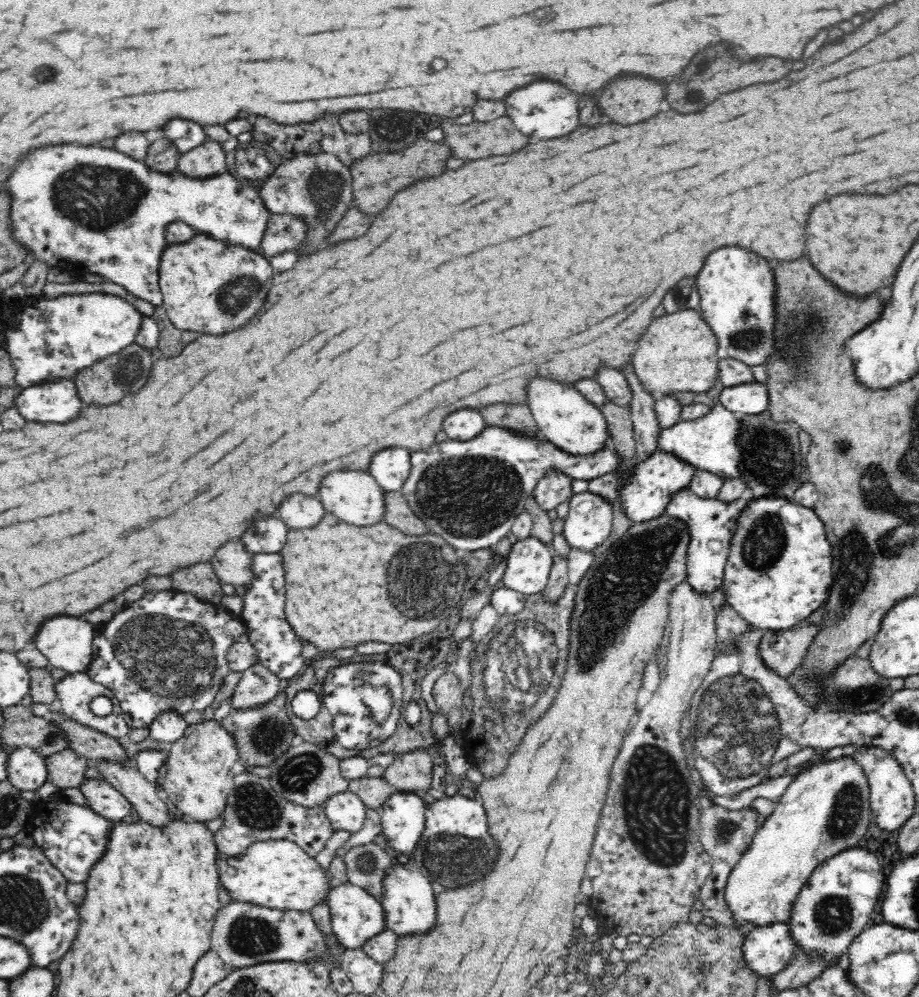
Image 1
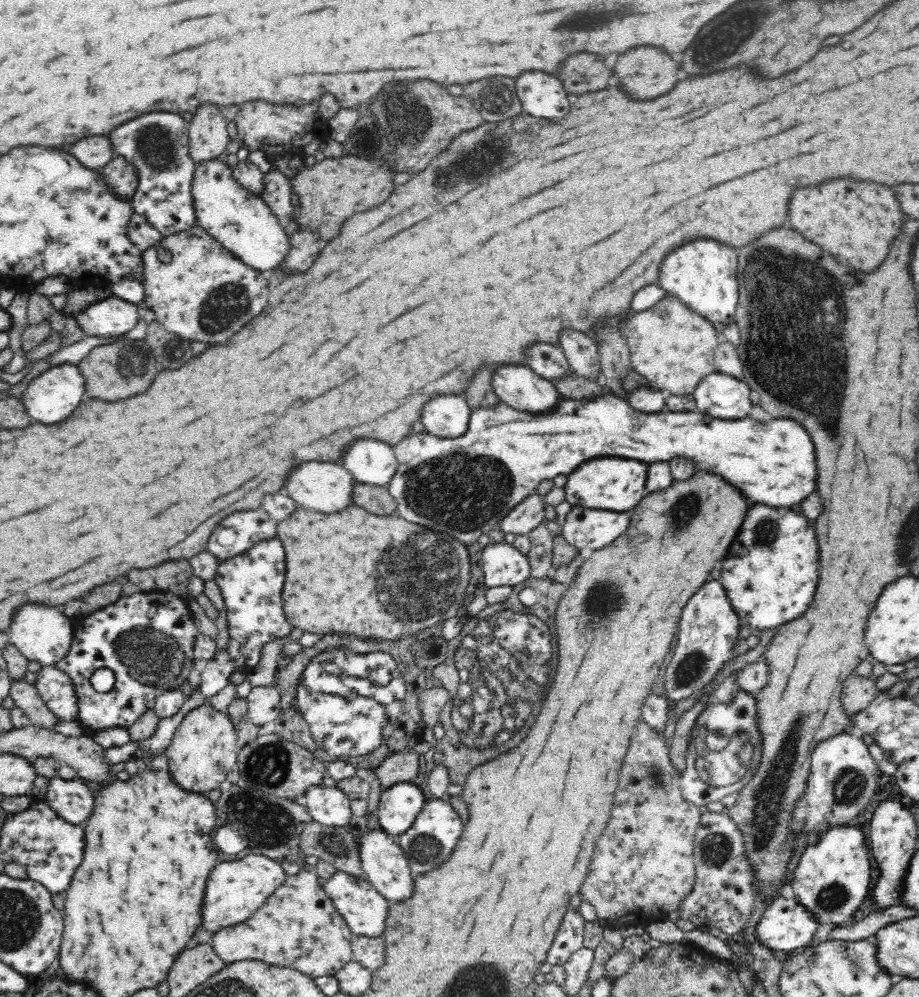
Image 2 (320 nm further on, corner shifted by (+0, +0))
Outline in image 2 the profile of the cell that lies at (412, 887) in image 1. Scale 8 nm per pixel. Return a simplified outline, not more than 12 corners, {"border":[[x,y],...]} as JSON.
{"border":[[358,824],[362,870],[390,904],[414,890],[396,838]]}

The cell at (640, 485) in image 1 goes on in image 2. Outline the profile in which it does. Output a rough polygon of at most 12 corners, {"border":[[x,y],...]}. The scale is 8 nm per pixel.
{"border":[[600,457],[564,486],[572,507],[634,510],[649,463]]}

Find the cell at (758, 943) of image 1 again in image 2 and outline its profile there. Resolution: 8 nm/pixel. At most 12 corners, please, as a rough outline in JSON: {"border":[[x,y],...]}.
{"border":[[779,896],[756,940],[785,956],[808,947],[820,925],[796,898]]}

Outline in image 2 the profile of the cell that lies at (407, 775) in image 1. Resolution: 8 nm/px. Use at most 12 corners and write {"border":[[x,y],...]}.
{"border":[[414,750],[393,752],[375,765],[386,789],[418,776]]}

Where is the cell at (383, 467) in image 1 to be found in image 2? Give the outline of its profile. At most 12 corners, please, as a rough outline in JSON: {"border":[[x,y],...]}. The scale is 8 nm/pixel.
{"border":[[354,440],[342,466],[357,483],[385,486],[398,470],[394,446]]}

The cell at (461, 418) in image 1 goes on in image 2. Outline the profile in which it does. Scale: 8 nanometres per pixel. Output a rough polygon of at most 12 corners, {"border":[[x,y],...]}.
{"border":[[434,396],[422,424],[437,437],[462,436],[470,406],[458,396]]}

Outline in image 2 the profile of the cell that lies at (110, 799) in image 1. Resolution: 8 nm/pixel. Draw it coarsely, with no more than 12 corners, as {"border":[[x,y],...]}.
{"border":[[52,777],[44,799],[60,818],[84,824],[94,793],[80,778]]}

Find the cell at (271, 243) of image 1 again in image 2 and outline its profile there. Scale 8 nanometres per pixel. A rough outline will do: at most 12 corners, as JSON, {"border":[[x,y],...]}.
{"border":[[277,167],[264,174],[261,199],[292,220],[291,184]]}

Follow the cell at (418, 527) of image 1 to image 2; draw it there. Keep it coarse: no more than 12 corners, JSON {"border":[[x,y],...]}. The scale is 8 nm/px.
{"border":[[356,483],[352,504],[372,514],[396,514],[388,487]]}

